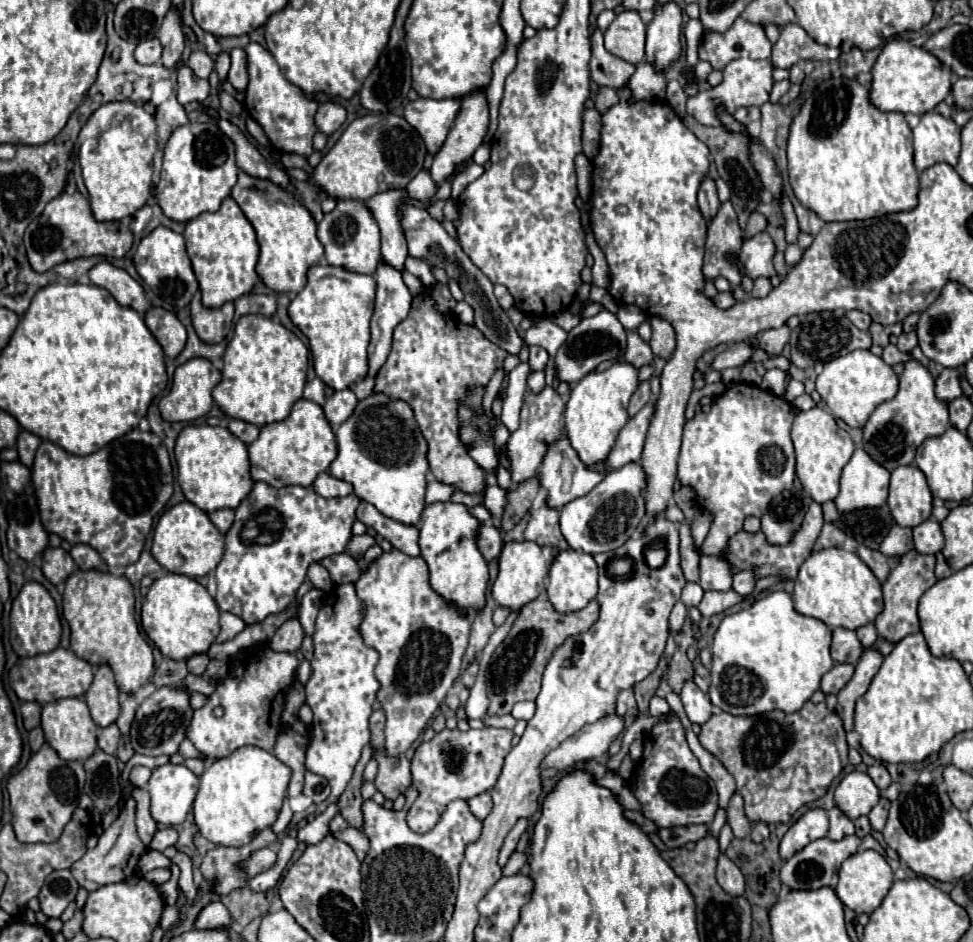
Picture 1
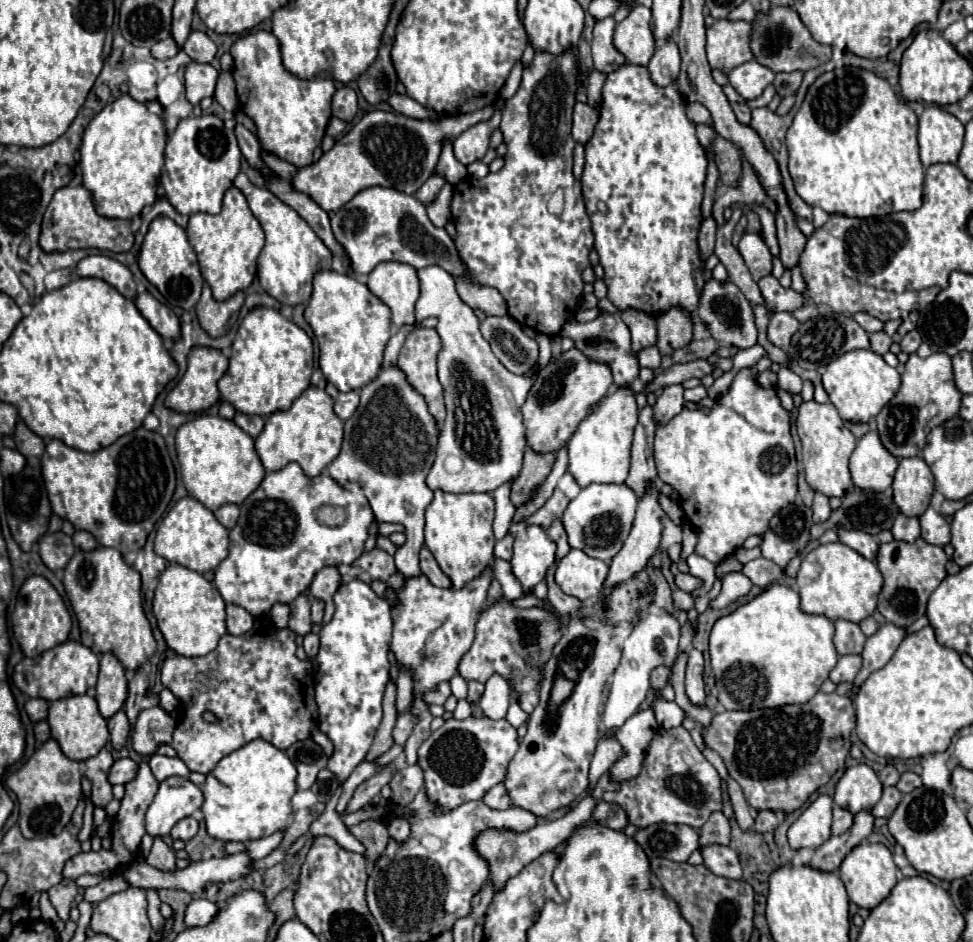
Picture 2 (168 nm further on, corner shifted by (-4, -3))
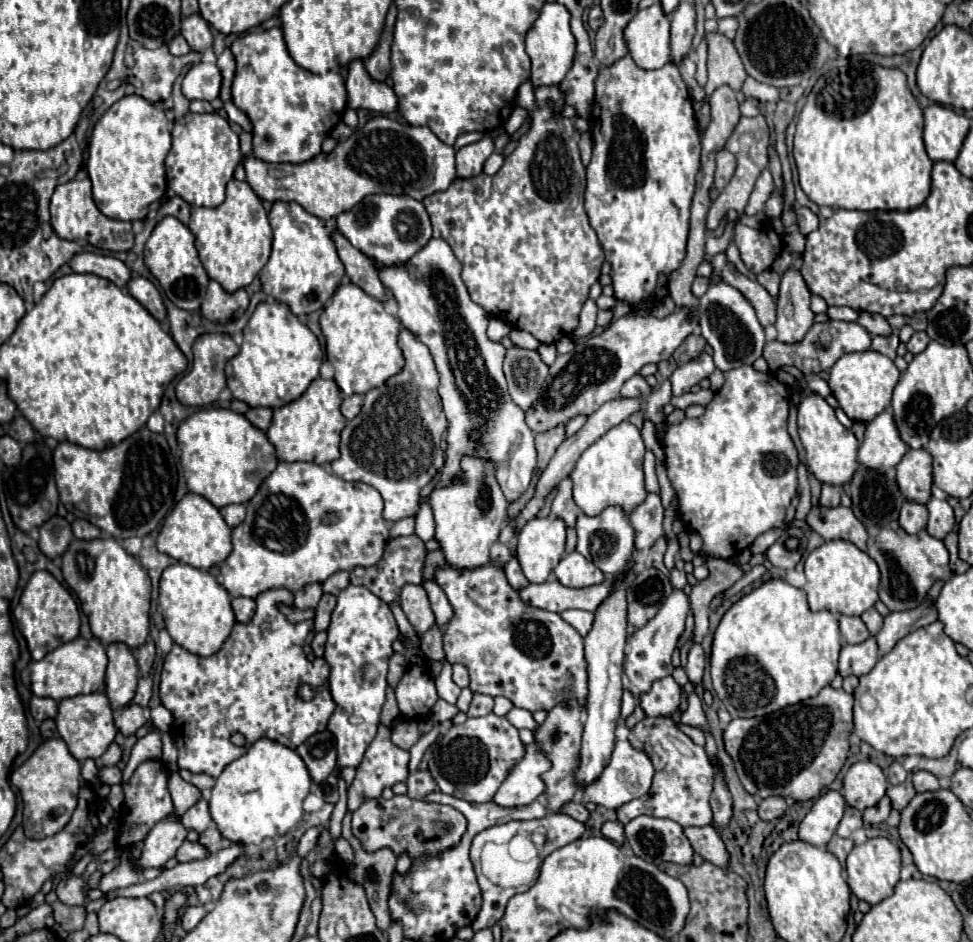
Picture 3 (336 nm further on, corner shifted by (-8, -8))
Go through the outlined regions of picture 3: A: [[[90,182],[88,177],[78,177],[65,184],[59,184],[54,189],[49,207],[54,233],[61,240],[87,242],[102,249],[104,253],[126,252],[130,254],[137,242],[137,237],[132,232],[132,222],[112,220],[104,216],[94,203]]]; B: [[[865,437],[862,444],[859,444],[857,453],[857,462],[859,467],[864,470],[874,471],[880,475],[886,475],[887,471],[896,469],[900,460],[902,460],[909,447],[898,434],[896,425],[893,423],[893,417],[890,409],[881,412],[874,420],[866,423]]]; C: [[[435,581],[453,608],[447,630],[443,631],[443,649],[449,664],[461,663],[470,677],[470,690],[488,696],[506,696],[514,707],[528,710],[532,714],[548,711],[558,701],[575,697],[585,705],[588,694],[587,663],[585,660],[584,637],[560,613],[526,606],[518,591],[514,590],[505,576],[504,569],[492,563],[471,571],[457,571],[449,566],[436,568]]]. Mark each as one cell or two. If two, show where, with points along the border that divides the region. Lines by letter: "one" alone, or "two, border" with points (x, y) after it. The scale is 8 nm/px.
A: one
B: one
C: one

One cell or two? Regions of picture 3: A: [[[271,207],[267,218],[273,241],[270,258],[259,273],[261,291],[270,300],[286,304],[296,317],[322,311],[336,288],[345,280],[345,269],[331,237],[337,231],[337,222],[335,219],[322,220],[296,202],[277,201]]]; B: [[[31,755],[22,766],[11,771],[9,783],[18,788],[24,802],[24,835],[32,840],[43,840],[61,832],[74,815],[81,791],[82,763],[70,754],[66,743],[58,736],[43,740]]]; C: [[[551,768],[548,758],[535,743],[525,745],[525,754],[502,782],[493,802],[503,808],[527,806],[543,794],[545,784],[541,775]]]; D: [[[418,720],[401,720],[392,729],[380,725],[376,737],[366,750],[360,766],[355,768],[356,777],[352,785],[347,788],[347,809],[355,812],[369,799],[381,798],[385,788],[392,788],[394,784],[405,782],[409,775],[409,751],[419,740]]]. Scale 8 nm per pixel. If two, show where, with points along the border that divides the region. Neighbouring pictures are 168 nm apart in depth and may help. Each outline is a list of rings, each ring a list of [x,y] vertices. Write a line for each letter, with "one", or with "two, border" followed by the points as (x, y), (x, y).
A: one
B: one
C: one
D: two, border (391, 729), (390, 740), (396, 746), (408, 751)

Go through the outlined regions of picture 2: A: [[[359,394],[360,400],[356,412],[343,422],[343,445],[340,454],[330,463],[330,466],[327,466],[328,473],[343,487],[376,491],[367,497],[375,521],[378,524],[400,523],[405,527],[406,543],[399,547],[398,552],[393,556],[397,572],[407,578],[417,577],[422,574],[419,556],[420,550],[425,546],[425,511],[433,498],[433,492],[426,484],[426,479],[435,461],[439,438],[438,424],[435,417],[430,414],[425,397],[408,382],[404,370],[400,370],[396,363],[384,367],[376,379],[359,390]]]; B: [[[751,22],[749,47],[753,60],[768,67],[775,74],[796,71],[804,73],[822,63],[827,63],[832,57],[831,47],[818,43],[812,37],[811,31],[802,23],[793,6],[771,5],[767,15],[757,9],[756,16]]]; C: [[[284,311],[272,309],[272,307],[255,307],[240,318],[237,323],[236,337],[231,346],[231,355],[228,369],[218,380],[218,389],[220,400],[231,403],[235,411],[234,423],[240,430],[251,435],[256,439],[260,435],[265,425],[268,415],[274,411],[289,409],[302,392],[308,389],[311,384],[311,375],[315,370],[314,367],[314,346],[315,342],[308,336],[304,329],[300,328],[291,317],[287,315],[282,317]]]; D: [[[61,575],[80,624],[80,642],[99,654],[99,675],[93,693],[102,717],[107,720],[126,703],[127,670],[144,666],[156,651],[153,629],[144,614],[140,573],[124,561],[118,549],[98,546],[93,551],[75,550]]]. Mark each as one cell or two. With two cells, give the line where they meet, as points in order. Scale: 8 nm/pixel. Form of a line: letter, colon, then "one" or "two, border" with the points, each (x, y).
A: one
B: one
C: two, border (237, 412), (260, 414), (265, 418)
D: two, border (99, 654), (111, 652), (126, 670)

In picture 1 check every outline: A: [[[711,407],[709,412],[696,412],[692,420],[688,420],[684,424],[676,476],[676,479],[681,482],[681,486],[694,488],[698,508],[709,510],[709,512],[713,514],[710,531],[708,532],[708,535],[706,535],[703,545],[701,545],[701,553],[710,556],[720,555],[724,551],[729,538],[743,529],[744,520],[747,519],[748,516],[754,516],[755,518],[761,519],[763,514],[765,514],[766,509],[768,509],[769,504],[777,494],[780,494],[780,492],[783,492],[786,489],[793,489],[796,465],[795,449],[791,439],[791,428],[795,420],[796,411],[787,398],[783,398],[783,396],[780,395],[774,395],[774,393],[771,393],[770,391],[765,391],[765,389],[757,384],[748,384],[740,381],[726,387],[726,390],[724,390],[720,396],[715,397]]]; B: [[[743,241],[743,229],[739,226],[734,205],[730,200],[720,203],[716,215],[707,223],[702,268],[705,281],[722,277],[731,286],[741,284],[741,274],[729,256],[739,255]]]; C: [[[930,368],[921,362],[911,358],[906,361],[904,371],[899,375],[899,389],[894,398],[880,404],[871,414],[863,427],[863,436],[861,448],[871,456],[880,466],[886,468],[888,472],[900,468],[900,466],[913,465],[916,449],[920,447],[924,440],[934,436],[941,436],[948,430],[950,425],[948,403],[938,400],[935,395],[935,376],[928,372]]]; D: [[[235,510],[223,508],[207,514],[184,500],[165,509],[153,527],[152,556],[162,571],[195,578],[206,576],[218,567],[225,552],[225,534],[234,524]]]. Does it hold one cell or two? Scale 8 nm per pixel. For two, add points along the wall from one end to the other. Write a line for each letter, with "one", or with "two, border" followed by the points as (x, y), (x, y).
A: one
B: one
C: one
D: two, border (207, 514), (211, 523), (224, 535)

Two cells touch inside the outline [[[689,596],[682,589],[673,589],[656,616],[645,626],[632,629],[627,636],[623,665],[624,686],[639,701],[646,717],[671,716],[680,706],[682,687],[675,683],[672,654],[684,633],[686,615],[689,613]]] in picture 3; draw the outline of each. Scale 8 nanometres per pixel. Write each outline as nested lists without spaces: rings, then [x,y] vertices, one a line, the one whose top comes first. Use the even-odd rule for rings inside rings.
[[[673,589],[656,616],[653,616],[642,628],[632,629],[627,636],[623,665],[624,686],[632,692],[632,696],[637,701],[650,692],[653,684],[673,674],[675,667],[672,665],[672,654],[685,631],[684,623],[689,613],[689,606],[689,596],[686,596],[682,589]]]
[[[665,676],[665,678],[661,678],[660,681],[652,685],[650,692],[640,697],[639,706],[642,707],[646,717],[671,716],[680,706],[682,691],[682,687],[675,683],[673,676]]]

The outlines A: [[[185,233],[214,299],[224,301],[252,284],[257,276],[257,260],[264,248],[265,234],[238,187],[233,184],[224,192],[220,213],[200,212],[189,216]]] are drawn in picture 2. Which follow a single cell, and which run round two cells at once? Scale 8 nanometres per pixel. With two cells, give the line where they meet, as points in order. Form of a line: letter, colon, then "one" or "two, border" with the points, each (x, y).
A: one

